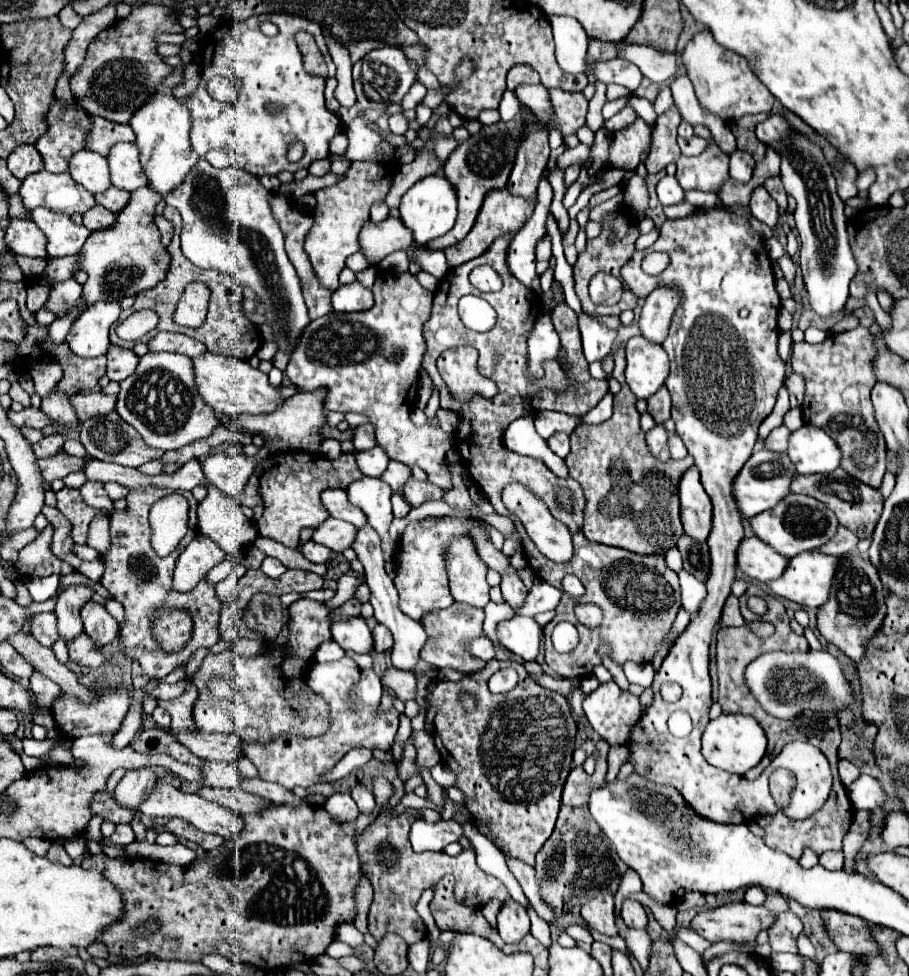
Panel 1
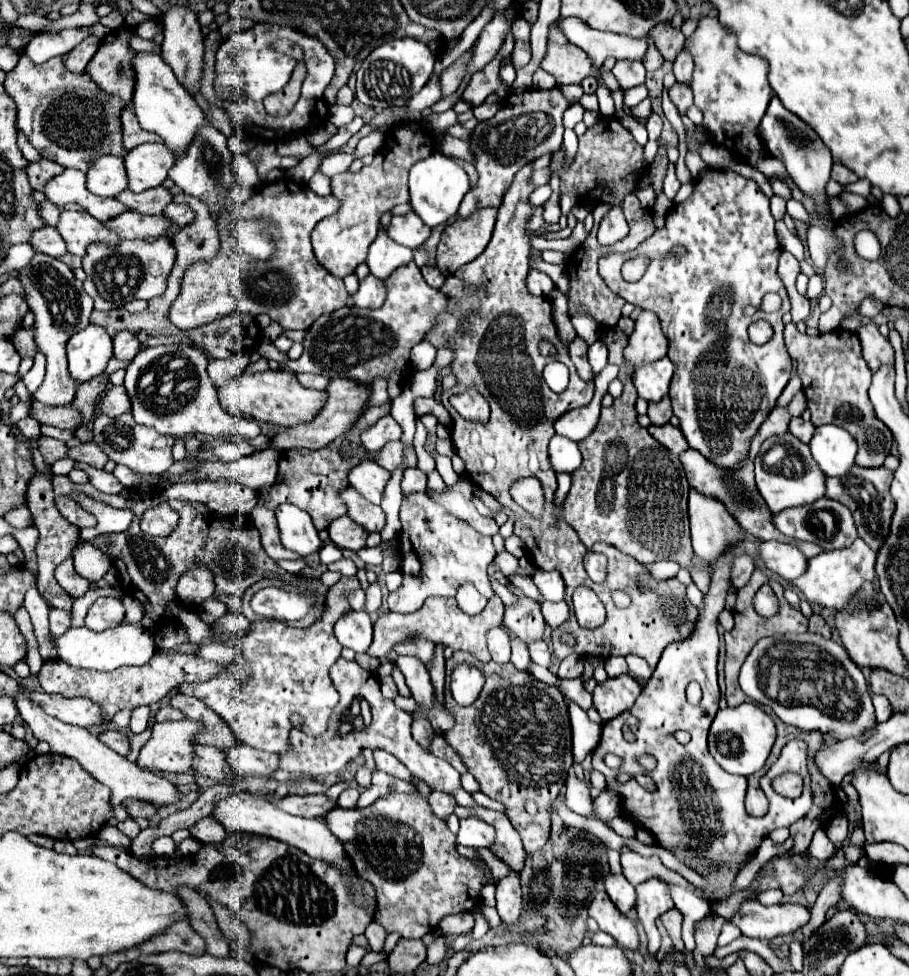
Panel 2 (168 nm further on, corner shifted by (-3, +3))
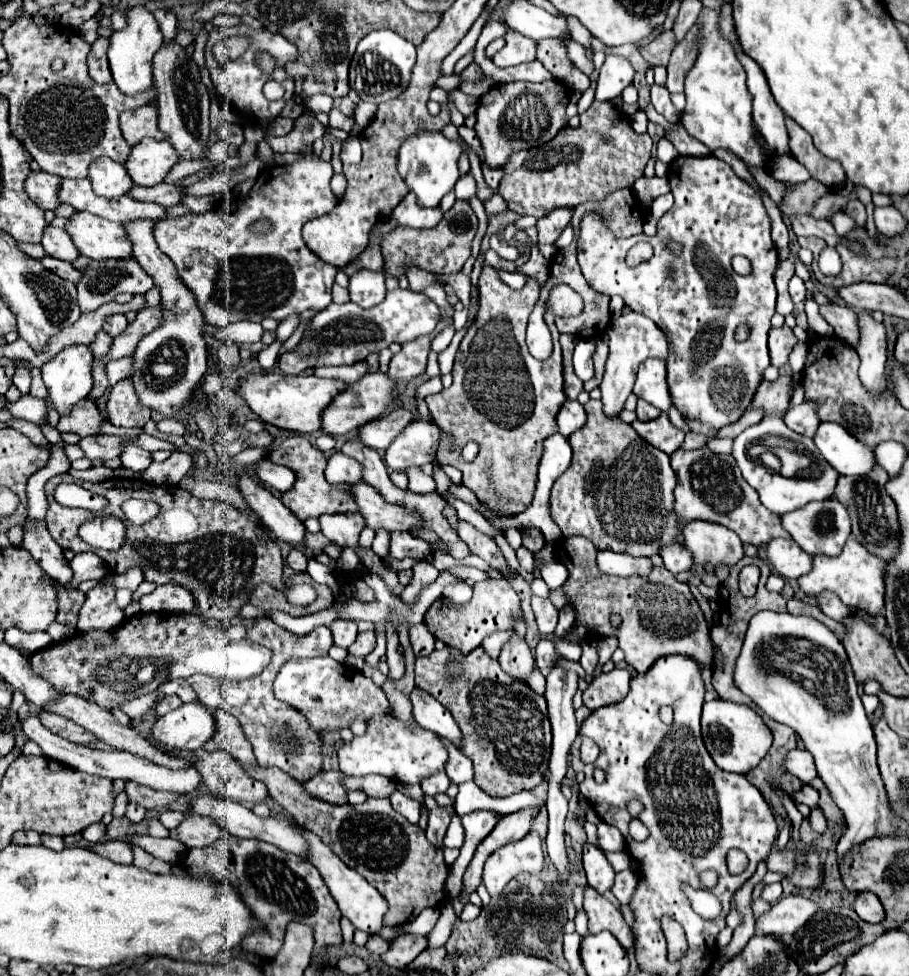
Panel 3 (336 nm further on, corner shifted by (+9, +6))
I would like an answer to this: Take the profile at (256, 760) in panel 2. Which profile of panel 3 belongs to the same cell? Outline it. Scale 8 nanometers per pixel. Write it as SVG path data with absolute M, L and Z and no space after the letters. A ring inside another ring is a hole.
M247 766L241 768L255 780L263 780L269 794L293 814L297 824L305 830L319 834L319 838L331 846L331 850L355 872L367 878L371 886L389 902L389 910L383 916L385 926L401 926L419 916L425 908L439 908L445 902L445 880L449 866L443 858L443 848L427 840L417 824L407 822L393 810L389 798L367 798L359 806L331 806L321 804L311 796L303 796L303 788L281 768Z

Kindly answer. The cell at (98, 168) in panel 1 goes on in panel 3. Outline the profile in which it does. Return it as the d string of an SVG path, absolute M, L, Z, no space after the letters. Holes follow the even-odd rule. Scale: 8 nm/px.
M101 156L89 164L89 180L97 196L103 198L117 198L131 190L131 178L123 164L113 162L107 156Z

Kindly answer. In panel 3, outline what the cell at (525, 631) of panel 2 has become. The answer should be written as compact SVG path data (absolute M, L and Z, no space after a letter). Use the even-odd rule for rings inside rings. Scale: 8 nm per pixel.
M517 634L511 636L511 640L503 646L501 656L499 656L501 668L521 682L525 682L525 676L531 672L533 662L535 660L533 660L533 654L531 654L527 640Z

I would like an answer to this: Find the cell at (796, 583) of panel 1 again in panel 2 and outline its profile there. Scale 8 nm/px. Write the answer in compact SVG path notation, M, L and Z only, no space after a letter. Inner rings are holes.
M857 539L851 547L837 549L837 551L823 551L817 557L809 559L807 573L801 575L799 579L795 579L793 585L805 595L805 599L809 603L817 603L821 607L841 611L843 607L847 607L847 603L853 599L853 595L857 595L861 591L863 583L867 583L867 581L873 583L877 579L875 559L877 559L877 553L873 553L873 549L869 549L869 545L863 539Z

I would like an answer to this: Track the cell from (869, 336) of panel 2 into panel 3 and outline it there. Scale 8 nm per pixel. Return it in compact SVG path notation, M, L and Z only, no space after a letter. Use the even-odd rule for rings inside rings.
M839 304L821 306L819 312L835 328L835 336L847 340L847 344L851 344L853 348L859 344L861 332L859 332L857 314L849 306L839 306Z

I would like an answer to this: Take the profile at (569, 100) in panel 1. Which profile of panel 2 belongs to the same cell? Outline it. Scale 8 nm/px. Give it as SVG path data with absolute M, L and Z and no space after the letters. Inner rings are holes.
M527 89L521 95L507 95L501 103L503 107L483 123L477 123L471 137L471 151L475 155L475 169L479 173L479 183L471 189L457 213L457 219L467 219L479 207L499 207L503 191L511 187L515 171L545 153L553 153L563 143L563 113L571 105L563 93L553 89Z

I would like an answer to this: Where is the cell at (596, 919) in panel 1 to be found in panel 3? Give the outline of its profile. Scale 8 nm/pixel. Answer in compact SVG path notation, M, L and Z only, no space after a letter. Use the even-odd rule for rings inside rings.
M585 888L585 900L583 900L583 910L589 918L589 932L597 934L597 932L611 932L619 944L629 950L633 946L633 932L631 928L625 924L623 914L619 912L617 906L613 906L605 896L601 896L599 892L595 892L593 888Z

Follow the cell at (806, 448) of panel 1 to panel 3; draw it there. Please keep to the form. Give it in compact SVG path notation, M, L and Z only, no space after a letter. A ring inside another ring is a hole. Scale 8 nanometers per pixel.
M821 422L813 442L821 456L839 474L861 476L877 464L873 450L867 450L863 442L855 440L843 426L835 422Z

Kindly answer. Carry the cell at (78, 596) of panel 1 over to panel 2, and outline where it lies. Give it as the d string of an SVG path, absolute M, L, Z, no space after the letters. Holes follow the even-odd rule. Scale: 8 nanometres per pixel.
M73 557L65 559L65 561L57 567L55 577L57 577L57 583L59 583L73 599L81 597L81 595L89 589L89 581L83 579L83 577L75 571L75 567L73 567Z

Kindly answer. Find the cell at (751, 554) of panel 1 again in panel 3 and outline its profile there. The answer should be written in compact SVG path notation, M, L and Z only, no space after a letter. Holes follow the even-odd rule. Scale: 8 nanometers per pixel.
M775 538L767 544L767 558L777 574L797 580L811 570L811 556L803 552L793 540Z

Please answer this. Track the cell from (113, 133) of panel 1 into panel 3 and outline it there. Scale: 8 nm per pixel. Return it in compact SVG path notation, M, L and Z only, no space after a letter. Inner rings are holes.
M153 104L135 108L135 110L125 110L121 112L119 120L121 120L123 138L131 146L143 138L155 138L155 140L165 138L157 128L157 108Z

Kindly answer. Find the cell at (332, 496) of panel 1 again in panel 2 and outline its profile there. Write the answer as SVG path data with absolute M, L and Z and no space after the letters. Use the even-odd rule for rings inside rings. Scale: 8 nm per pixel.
M347 487L343 493L341 493L345 505L349 507L347 515L363 525L367 531L375 531L375 533L381 533L383 527L385 527L385 513L379 505L373 505L373 503L367 503L367 499L363 499L363 495L359 495L353 487Z

